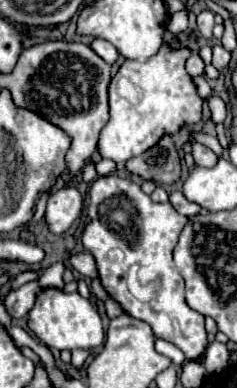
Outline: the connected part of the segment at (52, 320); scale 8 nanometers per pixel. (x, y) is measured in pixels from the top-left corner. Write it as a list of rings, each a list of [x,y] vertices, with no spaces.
[[[42,289],[36,295],[36,303],[28,313],[28,329],[48,347],[56,347],[56,349],[92,349],[102,345],[104,341],[104,327],[102,327],[102,319],[100,313],[96,311],[96,307],[80,297],[78,293],[66,293],[62,289]]]

